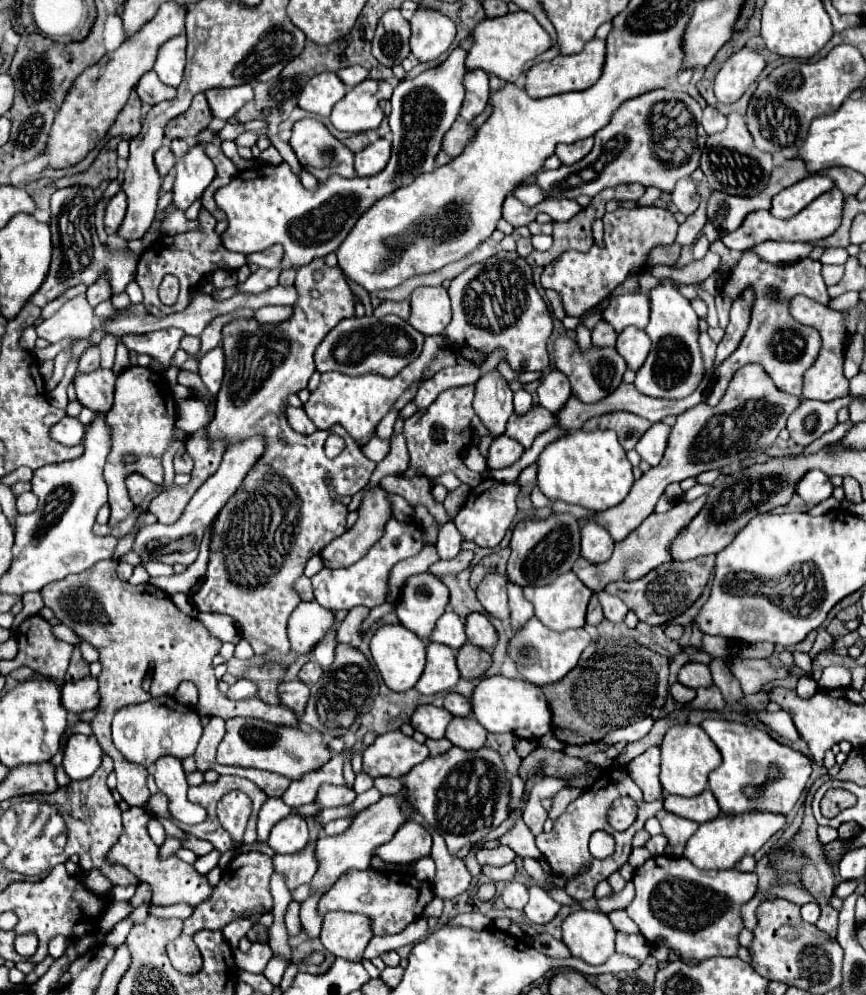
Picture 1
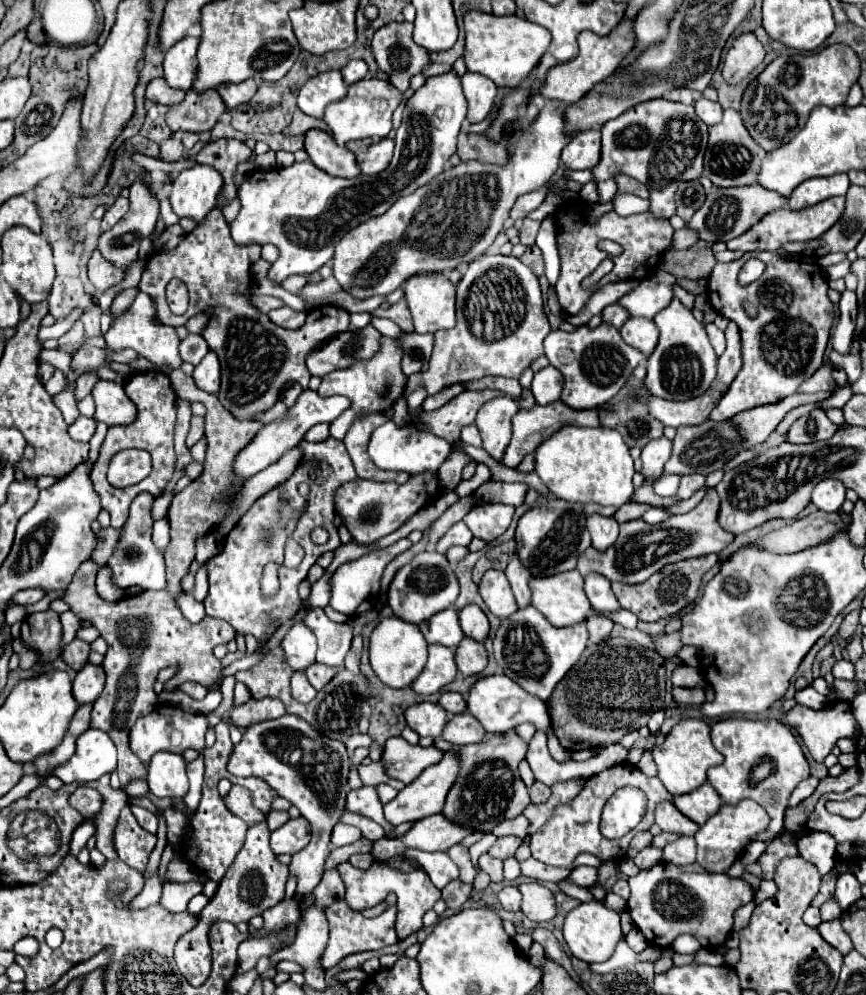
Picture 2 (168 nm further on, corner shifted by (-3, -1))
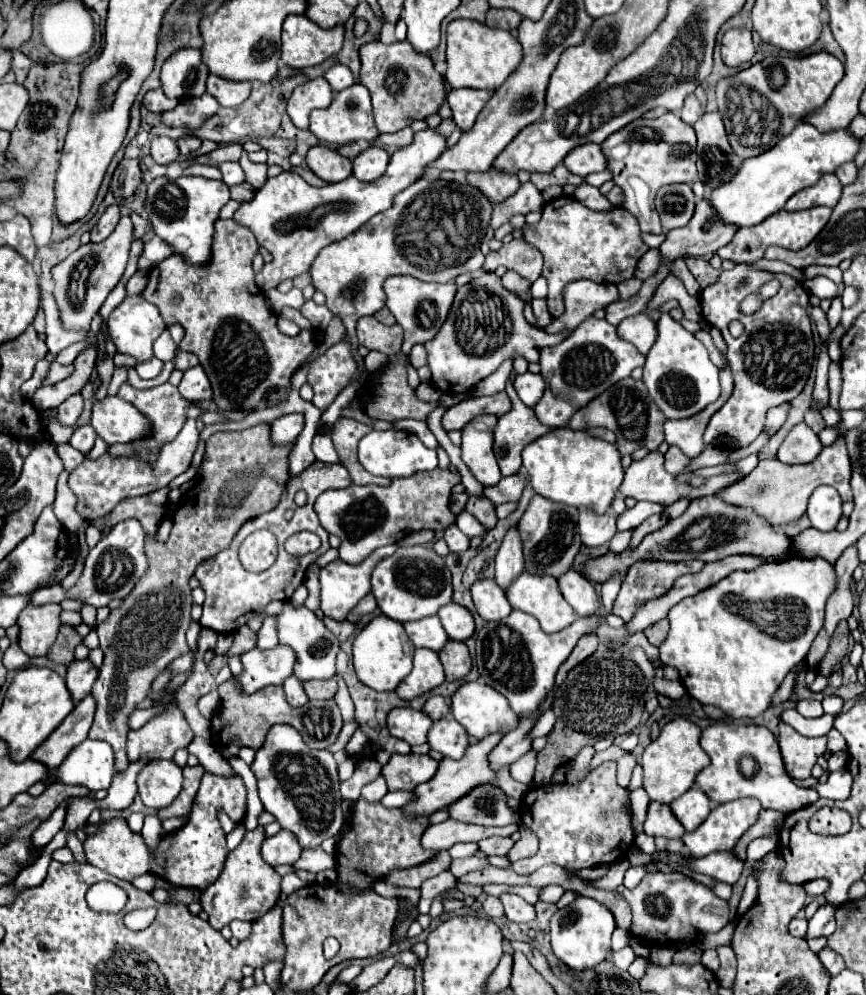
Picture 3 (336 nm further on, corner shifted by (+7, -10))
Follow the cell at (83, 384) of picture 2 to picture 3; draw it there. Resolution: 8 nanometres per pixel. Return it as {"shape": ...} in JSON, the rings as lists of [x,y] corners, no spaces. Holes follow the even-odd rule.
{"shape":[[[75,393],[71,395],[67,401],[63,401],[59,407],[59,421],[63,425],[75,425],[75,421],[79,419],[81,411],[83,411],[83,395],[81,393]]]}

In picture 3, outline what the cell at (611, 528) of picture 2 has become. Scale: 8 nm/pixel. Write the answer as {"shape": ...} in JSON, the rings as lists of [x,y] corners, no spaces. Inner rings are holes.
{"shape":[[[579,511],[579,535],[583,545],[601,547],[617,533],[615,513],[591,515],[591,511]]]}

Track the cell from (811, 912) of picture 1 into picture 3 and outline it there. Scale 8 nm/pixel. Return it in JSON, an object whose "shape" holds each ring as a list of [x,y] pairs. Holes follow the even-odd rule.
{"shape":[[[795,917],[795,919],[789,923],[789,933],[795,935],[795,937],[805,937],[805,935],[807,935],[807,919]]]}

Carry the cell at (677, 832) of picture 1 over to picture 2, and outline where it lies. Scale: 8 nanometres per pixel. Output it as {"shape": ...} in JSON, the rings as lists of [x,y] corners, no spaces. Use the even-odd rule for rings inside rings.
{"shape":[[[665,800],[665,802],[657,804],[655,824],[663,832],[677,832],[677,834],[683,834],[683,836],[693,836],[699,830],[699,826],[693,820],[689,820],[687,816],[683,816],[677,810],[677,806],[673,806],[671,800]]]}

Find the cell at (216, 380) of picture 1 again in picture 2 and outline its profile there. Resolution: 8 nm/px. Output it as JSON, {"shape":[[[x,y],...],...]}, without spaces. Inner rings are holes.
{"shape":[[[211,350],[193,370],[193,380],[195,384],[205,390],[205,392],[211,392],[211,394],[217,394],[219,390],[219,360],[217,360],[217,354]]]}

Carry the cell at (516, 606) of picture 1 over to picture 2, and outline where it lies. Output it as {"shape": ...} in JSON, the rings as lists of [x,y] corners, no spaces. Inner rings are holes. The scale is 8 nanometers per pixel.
{"shape":[[[513,554],[509,566],[505,568],[505,574],[507,574],[507,580],[511,582],[511,588],[513,588],[513,594],[517,598],[519,608],[527,608],[531,604],[531,590],[527,586],[531,574],[525,572],[525,566],[521,566],[521,560],[517,554]]]}

